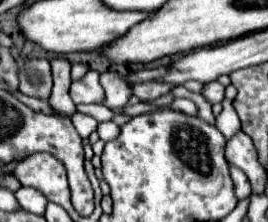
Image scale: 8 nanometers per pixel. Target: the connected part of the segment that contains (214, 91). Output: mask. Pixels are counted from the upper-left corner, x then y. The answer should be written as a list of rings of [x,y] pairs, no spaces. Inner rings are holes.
[[[214,80],[214,82],[206,84],[200,94],[202,94],[210,104],[216,104],[216,102],[222,102],[222,100],[224,100],[224,86],[222,86],[218,80]]]

